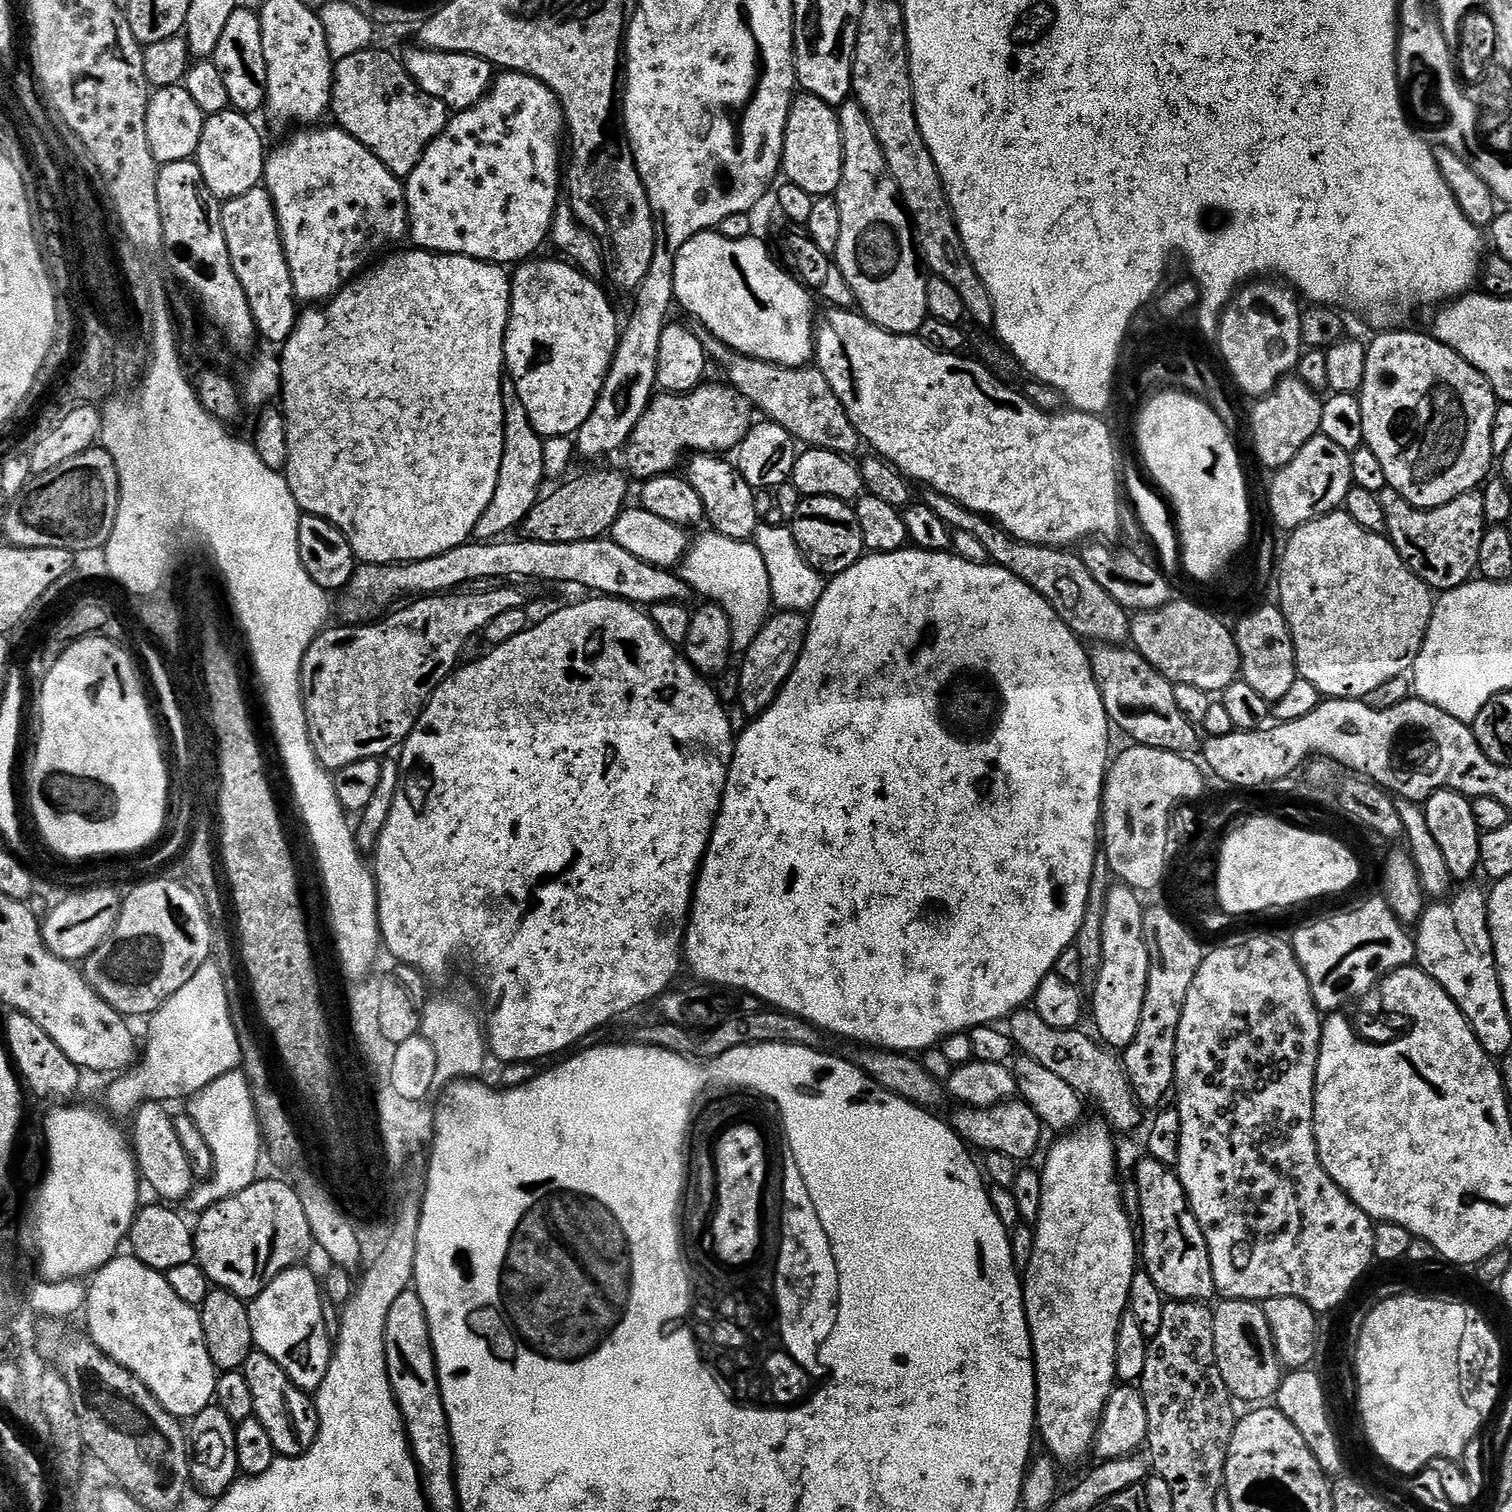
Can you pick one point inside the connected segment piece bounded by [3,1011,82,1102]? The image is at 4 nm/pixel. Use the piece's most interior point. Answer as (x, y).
(35, 1056)

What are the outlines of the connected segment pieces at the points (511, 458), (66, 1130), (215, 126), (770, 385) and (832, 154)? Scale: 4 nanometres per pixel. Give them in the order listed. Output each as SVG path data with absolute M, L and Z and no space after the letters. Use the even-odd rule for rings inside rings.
M505 378L500 382L500 393L502 394L502 406L504 407L504 445L502 446L502 470L498 470L498 486L495 487L494 497L490 500L490 505L478 520L473 532L473 537L480 542L492 542L504 535L507 535L514 526L519 527L525 517L528 516L529 510L539 500L542 489L540 487L546 483L544 474L544 440L534 430L530 422L530 416L526 414L526 406L516 393L514 382L510 378Z
M56 1106L48 1116L44 1124L44 1136L48 1139L46 1150L51 1155L54 1164L54 1174L48 1176L46 1185L46 1199L40 1200L40 1240L46 1242L44 1249L46 1255L41 1264L40 1275L45 1281L75 1280L77 1278L88 1278L100 1271L102 1266L109 1264L121 1251L120 1243L124 1244L129 1239L129 1232L136 1220L138 1209L141 1207L140 1188L142 1189L142 1177L136 1167L136 1153L130 1147L129 1137L117 1126L107 1115L99 1116L92 1108L68 1108L72 1106Z
M239 110L219 112L205 119L202 142L198 142L194 159L202 170L205 186L212 191L217 201L233 200L246 194L246 190L261 187L266 147L259 130L248 120L251 119Z
M709 339L706 344L706 352L709 357L722 369L723 375L726 377L727 383L731 387L738 390L738 394L742 394L748 399L749 404L757 413L760 412L765 421L782 426L794 439L801 445L810 448L825 448L831 452L837 452L839 456L855 457L855 452L862 448L862 441L858 430L850 422L850 418L846 414L844 407L834 394L834 390L830 390L830 382L826 382L826 378L820 373L819 368L815 366L805 366L803 368L787 368L786 366L778 366L770 362L762 362L755 360L749 356L743 356L737 352L733 352L731 348L727 348L722 342Z
M800 94L792 101L788 112L784 149L780 159L783 175L787 183L802 186L811 196L832 196L842 182L844 151L842 150L842 130L837 109L831 104Z

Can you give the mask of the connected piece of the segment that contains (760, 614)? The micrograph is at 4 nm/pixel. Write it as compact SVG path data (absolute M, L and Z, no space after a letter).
M708 530L705 536L695 537L694 543L684 553L678 575L692 587L697 597L719 604L728 615L732 626L732 651L743 654L750 642L758 638L774 605L770 594L770 574L766 574L766 562L752 540L726 538L720 532Z

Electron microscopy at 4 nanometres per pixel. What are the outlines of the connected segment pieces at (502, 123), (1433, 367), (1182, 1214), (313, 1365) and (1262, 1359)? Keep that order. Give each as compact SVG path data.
M501 71L488 87L488 93L480 101L469 108L461 108L449 119L447 126L430 142L430 146L422 154L418 166L403 181L404 201L408 207L408 230L410 240L417 249L425 252L435 252L446 256L469 256L482 260L486 264L501 266L519 265L537 255L536 252L549 239L552 230L552 219L556 213L557 204L562 200L562 164L560 168L560 135L565 135L566 121L560 100L538 78L528 76L525 72Z
M1384 330L1369 343L1366 348L1366 372L1362 378L1362 386L1358 393L1362 406L1362 430L1365 445L1374 450L1378 462L1382 462L1382 470L1386 470L1388 487L1393 488L1398 495L1415 508L1437 508L1467 492L1477 491L1489 479L1488 471L1494 468L1494 457L1490 446L1490 430L1494 426L1497 399L1488 380L1466 358L1459 356L1450 346L1438 342L1430 334L1424 336L1420 332L1404 332L1405 330Z
M1144 1158L1144 1161L1136 1168L1136 1192L1141 1196L1140 1200L1140 1220L1138 1216L1138 1252L1142 1257L1143 1271L1150 1274L1150 1278L1154 1278L1154 1286L1158 1286L1158 1290L1168 1300L1194 1300L1197 1302L1208 1302L1211 1296L1217 1295L1216 1287L1214 1286L1214 1278L1212 1277L1212 1267L1210 1266L1210 1254L1206 1246L1206 1238L1202 1234L1202 1226L1198 1226L1198 1218L1194 1218L1192 1208L1188 1205L1188 1195L1184 1192L1184 1187L1180 1181L1180 1177L1176 1175L1171 1167L1165 1164L1160 1164L1158 1161L1151 1158Z
M304 1266L288 1268L262 1294L248 1304L248 1317L253 1345L259 1351L270 1354L282 1370L302 1391L315 1393L326 1378L326 1370L332 1361L333 1337L328 1336L325 1319L322 1318L322 1284Z
M1221 1299L1219 1303L1217 1308L1211 1309L1211 1313L1214 1354L1222 1382L1226 1382L1229 1392L1237 1401L1249 1400L1252 1406L1271 1401L1280 1388L1282 1365L1263 1307L1255 1300Z

